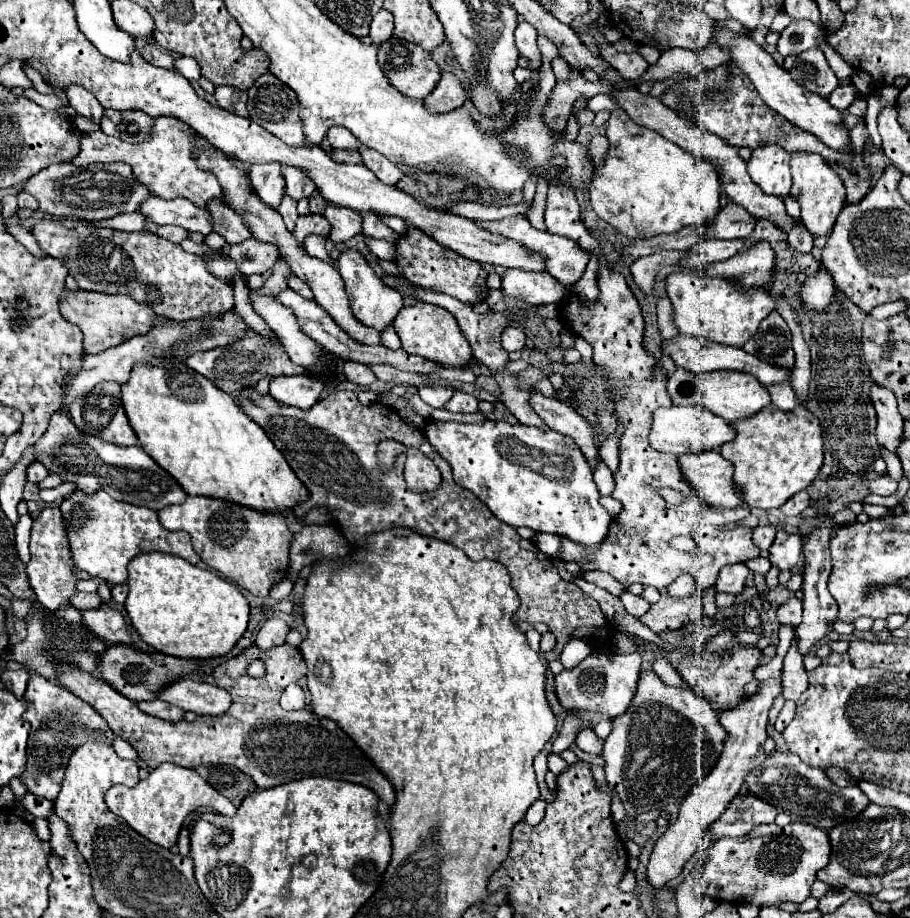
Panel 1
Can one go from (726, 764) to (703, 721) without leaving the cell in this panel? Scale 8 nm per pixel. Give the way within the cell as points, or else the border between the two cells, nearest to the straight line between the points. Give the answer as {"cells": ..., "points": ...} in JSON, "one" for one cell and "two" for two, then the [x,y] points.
{"cells":"two","points":[[694,787],[711,772],[711,769],[714,769],[717,759],[723,750],[724,742],[727,740],[726,731],[720,722],[720,712]]}

